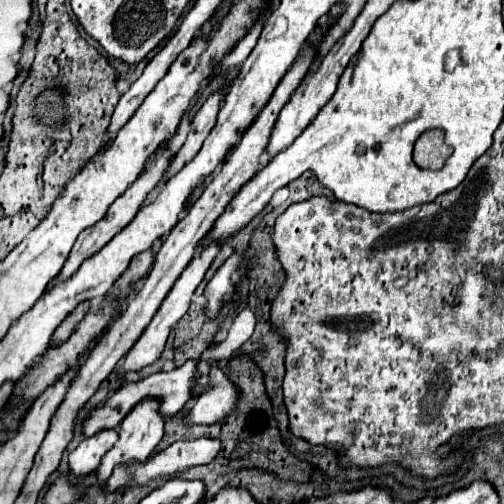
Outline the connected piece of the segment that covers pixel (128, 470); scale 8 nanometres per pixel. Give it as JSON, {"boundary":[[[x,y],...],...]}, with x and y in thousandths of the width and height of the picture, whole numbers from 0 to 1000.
{"boundary":[[[385,871],[385,875],[353,875],[341,879],[337,887],[329,887],[325,895],[302,903],[294,915],[286,919],[266,919],[266,923],[238,923],[226,931],[222,946],[218,946],[218,962],[214,962],[214,978],[242,970],[246,962],[254,962],[254,954],[262,946],[270,946],[270,954],[290,958],[306,946],[317,942],[341,942],[349,935],[361,931],[377,931],[385,923],[405,923],[417,919],[429,899],[437,895],[437,875],[433,871]]]}

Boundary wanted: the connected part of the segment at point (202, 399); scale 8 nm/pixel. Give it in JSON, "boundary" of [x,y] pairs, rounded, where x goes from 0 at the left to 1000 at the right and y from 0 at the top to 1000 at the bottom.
{"boundary":[[[421,724],[417,728],[417,764],[413,764],[409,780],[389,792],[389,804],[373,819],[369,839],[373,843],[433,839],[433,835],[440,835],[440,827],[448,827],[464,812],[468,800],[472,800],[472,772],[464,772],[464,764],[456,764],[452,748],[440,740],[437,728]]]}

